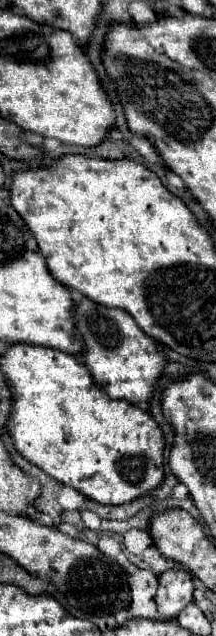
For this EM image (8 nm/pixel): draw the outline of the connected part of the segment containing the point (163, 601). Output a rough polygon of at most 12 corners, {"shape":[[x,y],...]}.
{"shape":[[185,569],[159,575],[155,603],[175,619],[191,603],[193,581]]}

